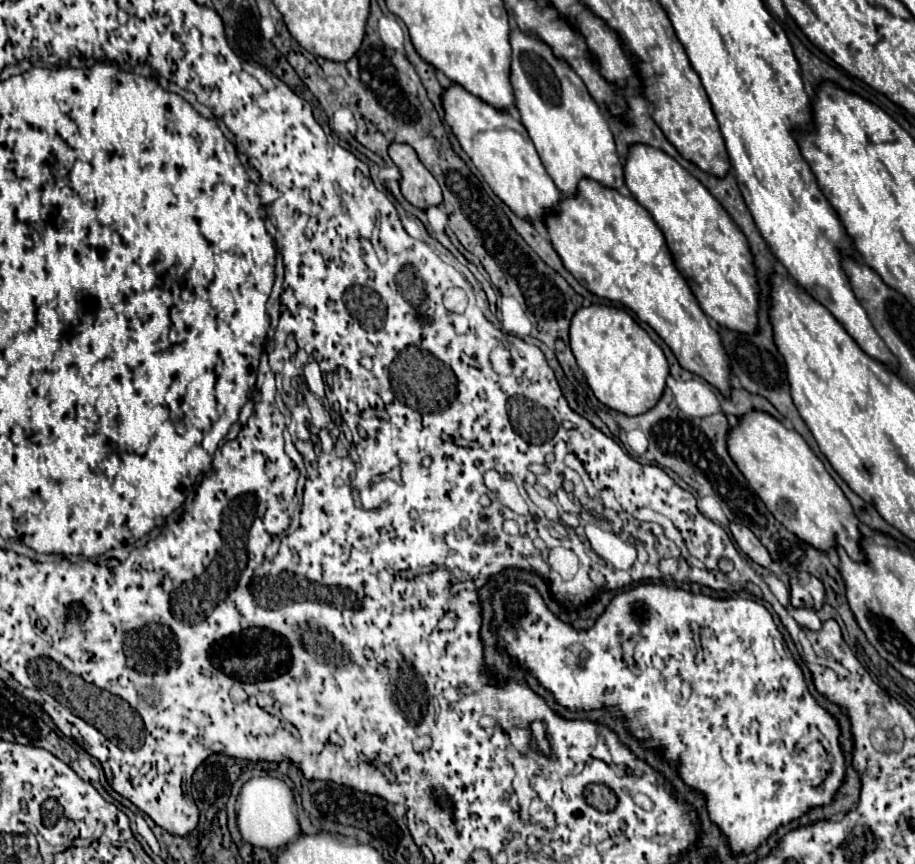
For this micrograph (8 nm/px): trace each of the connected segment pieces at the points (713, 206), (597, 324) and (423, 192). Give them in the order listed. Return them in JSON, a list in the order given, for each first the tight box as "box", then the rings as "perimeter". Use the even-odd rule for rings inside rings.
[{"box":[624,142,758,334],"perimeter":[[[640,142],[628,148],[624,184],[662,230],[674,266],[684,274],[704,314],[724,328],[754,334],[758,324],[758,280],[752,254],[746,236],[730,220],[720,202],[672,156]]]},{"box":[570,304,668,416],"perimeter":[[[598,304],[578,308],[570,322],[570,348],[594,396],[608,408],[638,416],[658,402],[668,376],[666,356],[626,310]]]},{"box":[388,144,442,210],"perimeter":[[[390,144],[388,148],[392,162],[400,168],[400,188],[404,198],[418,210],[428,210],[442,202],[442,190],[436,178],[426,170],[426,166],[416,156],[416,150],[408,144]]]}]

